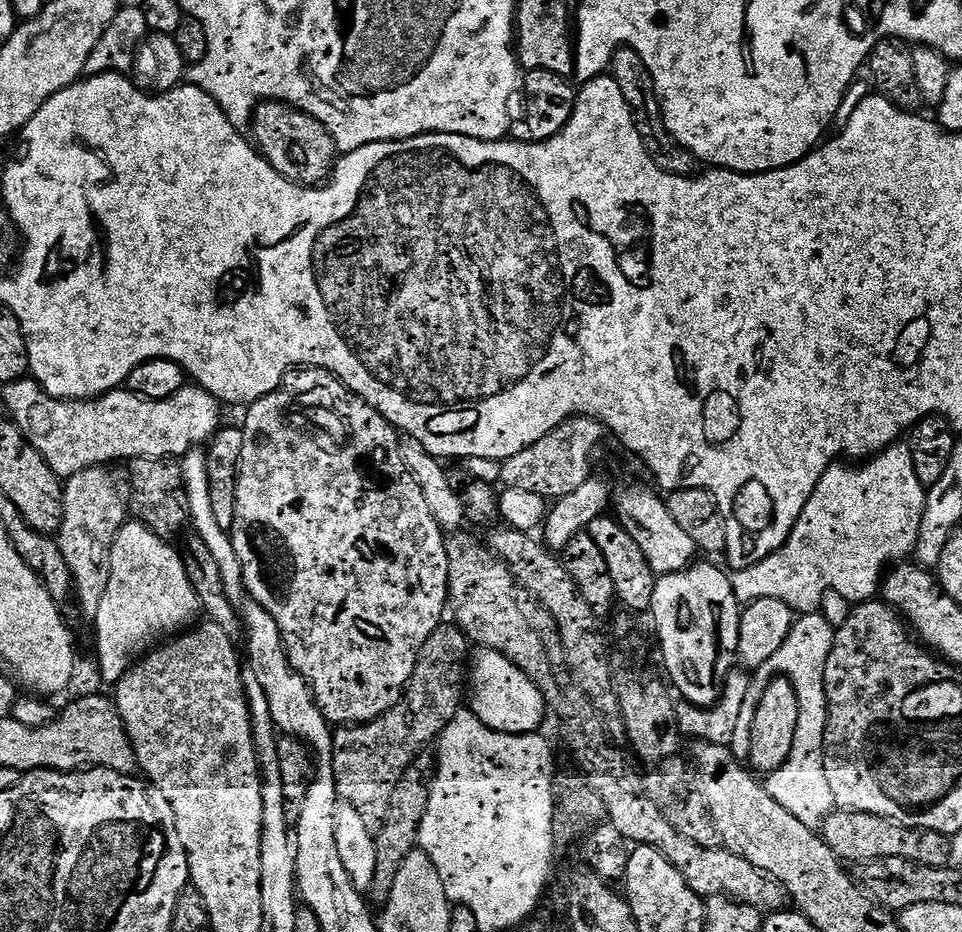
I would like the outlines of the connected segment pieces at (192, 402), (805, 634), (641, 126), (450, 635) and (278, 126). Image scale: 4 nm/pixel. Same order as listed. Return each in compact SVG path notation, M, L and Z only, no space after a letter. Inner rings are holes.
M31 378L15 380L13 384L3 385L4 408L10 419L29 444L42 454L44 461L54 470L54 474L67 478L87 468L111 465L111 460L131 462L138 458L171 460L182 458L194 448L207 445L221 427L221 401L215 400L206 389L199 386L186 386L165 400L143 400L127 390L108 392L95 400L56 400L46 394L43 388Z
M819 611L801 615L795 621L782 646L782 650L775 657L776 672L789 678L797 678L796 693L800 703L798 714L798 730L794 734L794 746L790 750L790 758L778 769L767 777L766 787L772 796L811 828L819 829L822 821L833 811L832 791L830 782L826 778L824 769L824 735L828 721L828 703L824 689L824 671L826 658L832 649L836 637L836 629Z
M621 46L612 56L610 74L618 82L622 98L626 98L630 106L638 134L642 134L642 146L646 146L650 158L654 158L656 165L672 176L693 175L698 168L697 158L694 154L690 154L690 150L686 150L676 142L670 130L666 130L664 115L660 113L660 99L656 96L656 87L652 76L648 73L648 67L644 65L639 54L632 48Z
M442 622L426 638L416 660L414 674L399 702L367 724L340 726L332 737L332 765L336 779L336 795L351 804L362 822L373 830L388 823L390 798L398 790L398 782L428 743L443 736L446 726L462 711L466 700L466 669L470 664L470 641L455 623Z
M264 102L252 115L250 136L261 156L282 178L295 184L320 186L331 177L338 159L334 138L310 114L300 112L288 104ZM256 139L256 140L255 140Z

